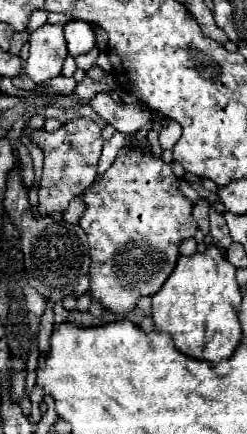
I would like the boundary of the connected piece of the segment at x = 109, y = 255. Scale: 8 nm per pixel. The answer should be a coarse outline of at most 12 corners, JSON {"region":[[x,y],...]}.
{"region":[[131,142],[79,226],[93,300],[125,314],[195,236],[177,176]]}

